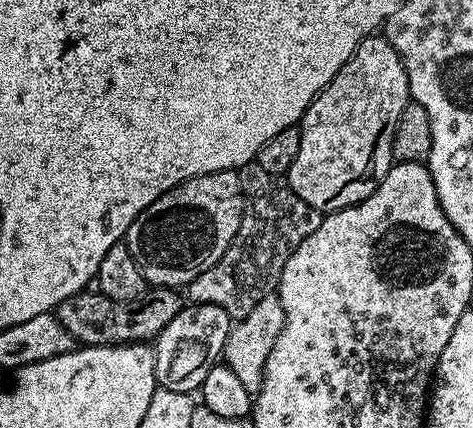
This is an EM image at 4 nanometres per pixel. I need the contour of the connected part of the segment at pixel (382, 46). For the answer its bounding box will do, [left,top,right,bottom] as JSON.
[288,34,409,213]

